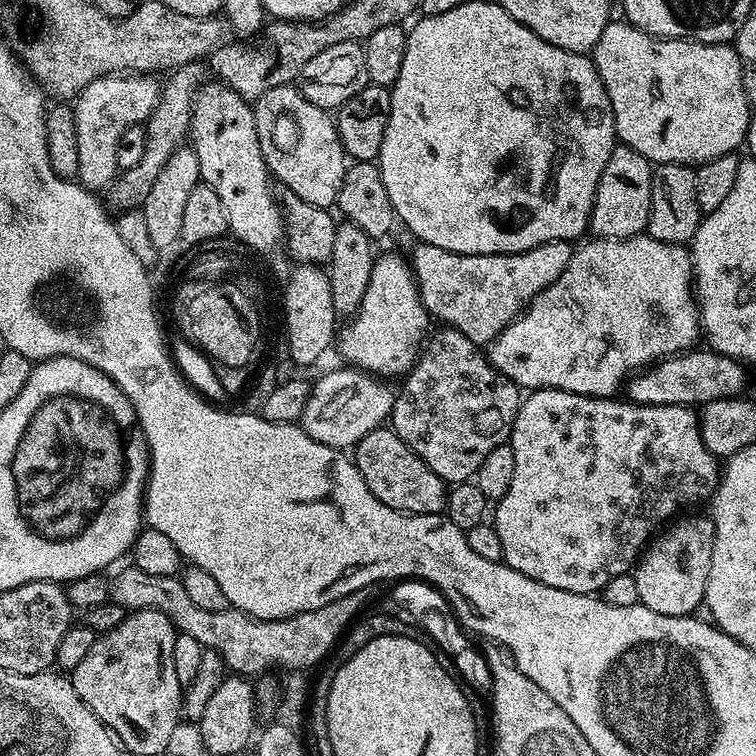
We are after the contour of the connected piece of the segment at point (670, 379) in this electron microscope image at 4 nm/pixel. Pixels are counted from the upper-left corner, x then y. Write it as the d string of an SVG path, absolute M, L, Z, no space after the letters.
M696 351L678 352L635 373L626 384L627 399L633 404L654 406L703 406L715 400L730 400L743 393L740 391L748 384L749 372L745 365L721 352Z

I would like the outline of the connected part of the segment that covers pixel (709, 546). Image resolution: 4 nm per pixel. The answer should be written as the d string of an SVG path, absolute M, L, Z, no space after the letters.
M696 514L669 523L645 547L635 565L638 598L640 603L654 610L654 614L690 616L697 611L696 607L704 604L710 562L714 558L714 525L707 515L692 515Z

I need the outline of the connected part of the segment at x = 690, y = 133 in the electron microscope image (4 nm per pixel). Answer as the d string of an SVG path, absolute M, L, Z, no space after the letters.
M609 22L606 30L602 30L602 38L598 38L596 47L592 49L590 55L592 57L592 65L598 70L602 82L606 86L606 94L610 98L610 106L616 123L617 141L630 146L630 150L638 150L638 154L642 154L647 160L651 160L653 165L687 164L696 166L705 160L718 158L722 154L736 152L739 149L739 144L741 147L745 143L748 134L748 123L754 118L754 112L746 98L746 90L742 90L744 64L731 43L700 44L697 40L664 40L660 36L652 36L649 32L634 28L627 22L621 22L621 24Z

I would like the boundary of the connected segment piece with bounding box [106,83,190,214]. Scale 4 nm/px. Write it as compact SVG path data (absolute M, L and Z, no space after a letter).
M176 84L163 85L160 93L160 101L156 111L146 122L146 154L136 165L130 166L130 170L120 172L118 179L107 189L106 204L109 209L117 213L124 213L129 210L136 210L143 205L150 190L153 189L154 182L158 179L158 174L166 166L167 160L174 155L176 150L189 139L190 136L190 96L187 96Z

